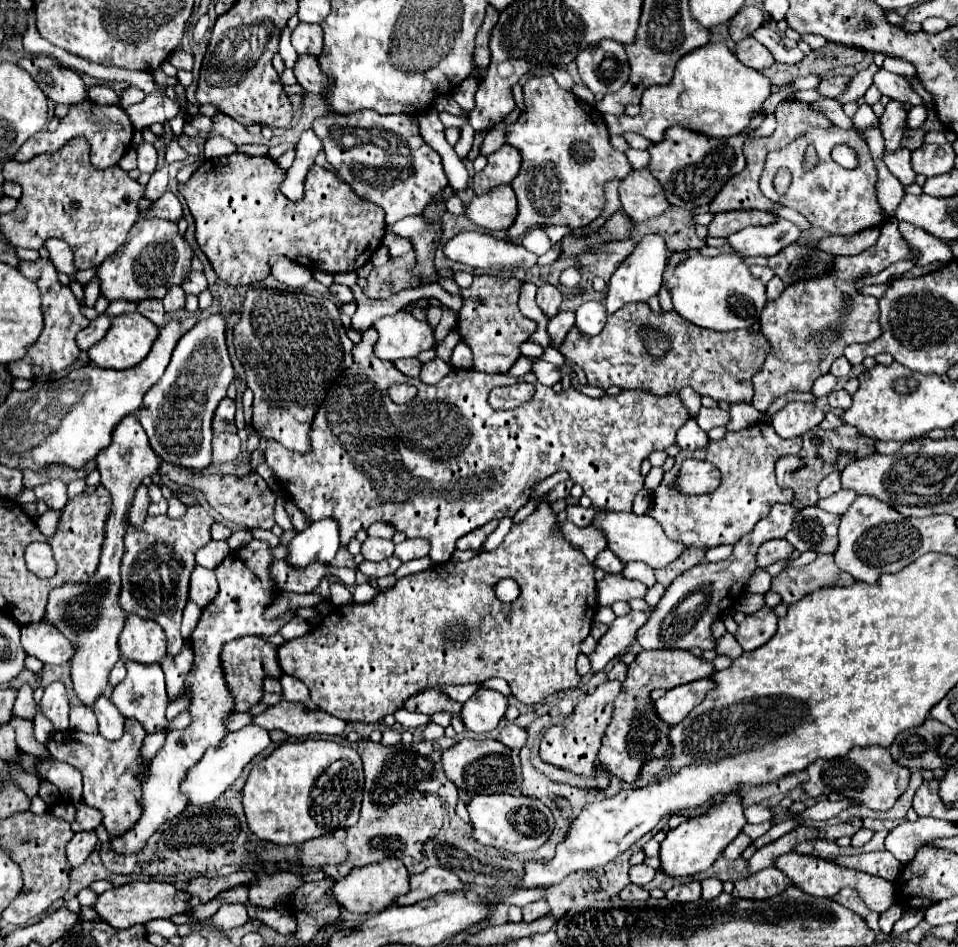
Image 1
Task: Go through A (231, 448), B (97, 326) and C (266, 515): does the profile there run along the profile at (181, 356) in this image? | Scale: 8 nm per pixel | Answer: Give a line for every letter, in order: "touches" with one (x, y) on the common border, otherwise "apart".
A: touches (212, 448)
B: apart
C: touches (180, 465)

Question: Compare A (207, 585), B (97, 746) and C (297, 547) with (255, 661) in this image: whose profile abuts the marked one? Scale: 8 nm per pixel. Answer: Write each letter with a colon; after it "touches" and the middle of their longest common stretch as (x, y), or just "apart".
A: apart
B: apart
C: apart

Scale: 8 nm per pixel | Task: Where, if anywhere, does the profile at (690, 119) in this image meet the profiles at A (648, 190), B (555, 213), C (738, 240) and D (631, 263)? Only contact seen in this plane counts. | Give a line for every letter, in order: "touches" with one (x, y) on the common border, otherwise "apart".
A: apart
B: touches (606, 125)
C: apart
D: apart

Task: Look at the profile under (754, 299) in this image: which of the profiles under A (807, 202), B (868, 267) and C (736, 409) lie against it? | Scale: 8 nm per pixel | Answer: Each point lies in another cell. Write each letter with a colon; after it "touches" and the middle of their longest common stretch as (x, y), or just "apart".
A: apart
B: touches (762, 310)
C: apart

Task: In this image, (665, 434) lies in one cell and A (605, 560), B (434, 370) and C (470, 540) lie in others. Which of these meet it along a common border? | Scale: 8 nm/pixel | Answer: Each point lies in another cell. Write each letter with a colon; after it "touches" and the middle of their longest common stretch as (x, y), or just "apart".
A: apart
B: touches (436, 382)
C: touches (472, 530)

